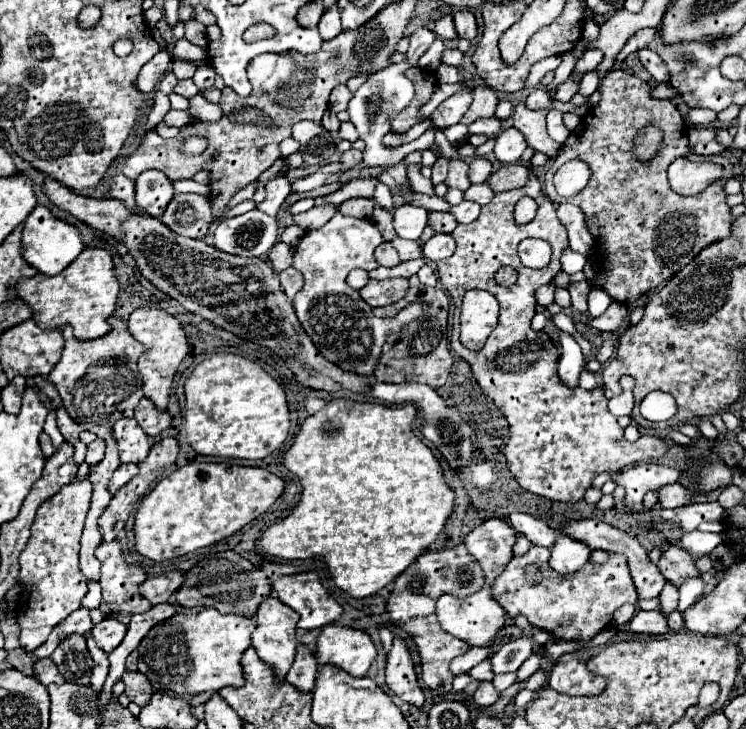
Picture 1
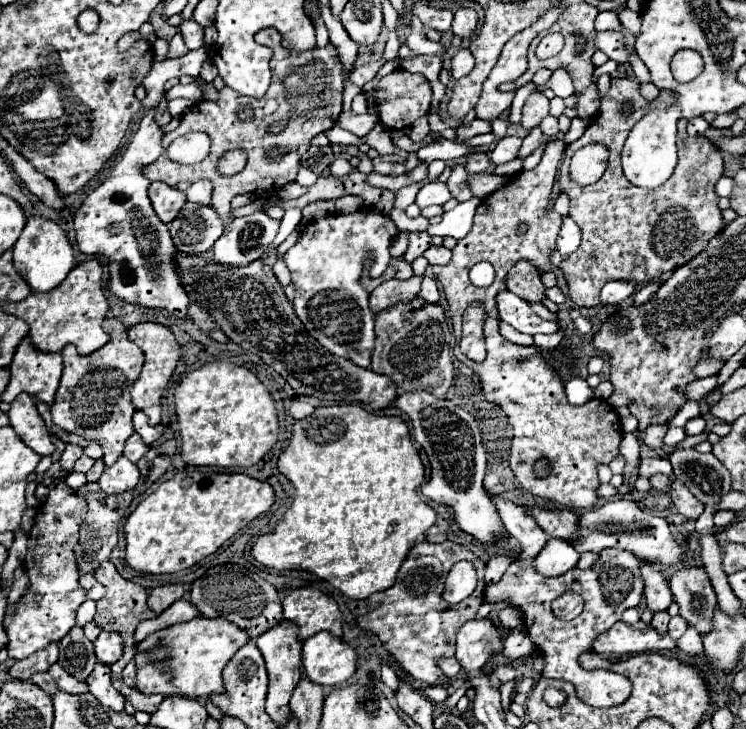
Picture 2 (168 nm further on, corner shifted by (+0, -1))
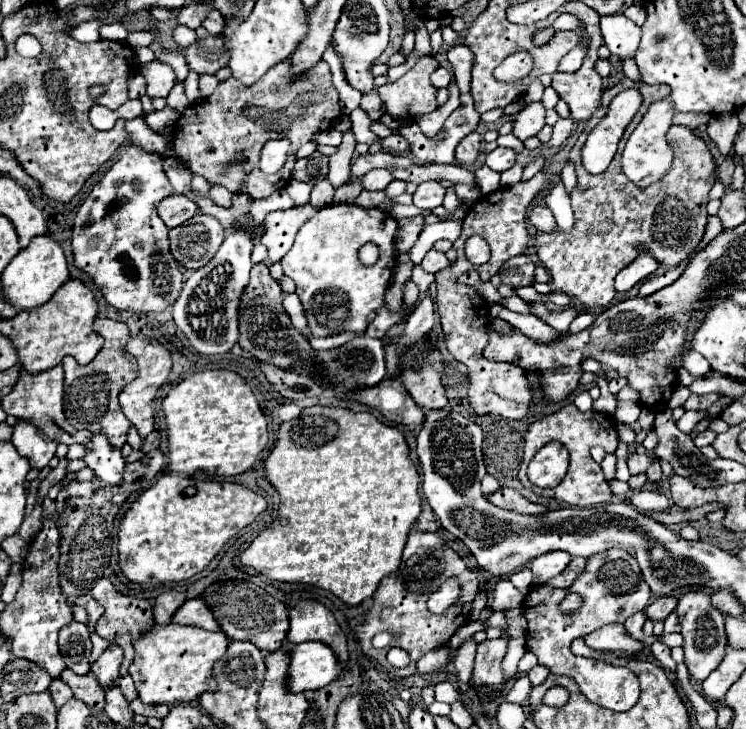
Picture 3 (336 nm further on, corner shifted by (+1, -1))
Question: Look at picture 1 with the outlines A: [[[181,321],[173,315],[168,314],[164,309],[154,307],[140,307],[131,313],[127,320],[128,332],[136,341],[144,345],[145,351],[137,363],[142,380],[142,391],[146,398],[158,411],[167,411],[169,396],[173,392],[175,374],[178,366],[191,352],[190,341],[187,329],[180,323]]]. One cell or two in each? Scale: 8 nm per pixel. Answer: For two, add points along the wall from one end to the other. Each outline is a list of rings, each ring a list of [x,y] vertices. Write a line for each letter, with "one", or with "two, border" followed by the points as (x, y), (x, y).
A: one

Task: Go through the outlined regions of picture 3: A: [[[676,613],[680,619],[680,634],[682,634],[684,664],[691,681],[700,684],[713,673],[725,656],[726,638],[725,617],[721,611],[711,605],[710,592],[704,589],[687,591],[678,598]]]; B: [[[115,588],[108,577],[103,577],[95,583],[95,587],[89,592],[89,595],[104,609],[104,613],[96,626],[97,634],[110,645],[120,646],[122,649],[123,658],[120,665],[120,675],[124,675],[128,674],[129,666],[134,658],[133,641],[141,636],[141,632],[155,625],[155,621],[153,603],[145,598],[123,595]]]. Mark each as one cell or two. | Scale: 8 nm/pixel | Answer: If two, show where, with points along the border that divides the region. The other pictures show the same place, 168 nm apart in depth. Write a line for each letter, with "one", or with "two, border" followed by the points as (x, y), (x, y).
A: one
B: one

